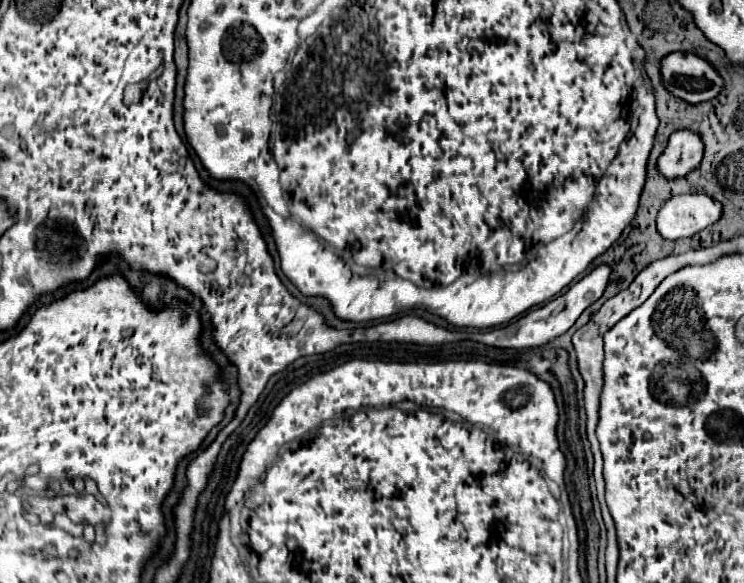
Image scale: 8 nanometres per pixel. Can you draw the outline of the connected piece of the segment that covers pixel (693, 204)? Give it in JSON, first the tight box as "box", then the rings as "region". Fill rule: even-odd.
{"box":[658,194,722,240],"region":[[[684,194],[670,198],[658,212],[658,232],[666,240],[690,238],[718,222],[722,204],[706,194]]]}

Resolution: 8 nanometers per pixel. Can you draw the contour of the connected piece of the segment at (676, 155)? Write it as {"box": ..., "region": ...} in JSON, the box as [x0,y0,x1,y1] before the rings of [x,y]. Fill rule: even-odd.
{"box":[656,130,704,180],"region":[[[678,130],[668,138],[666,150],[660,154],[656,168],[668,180],[682,178],[700,164],[702,152],[704,144],[696,132]]]}

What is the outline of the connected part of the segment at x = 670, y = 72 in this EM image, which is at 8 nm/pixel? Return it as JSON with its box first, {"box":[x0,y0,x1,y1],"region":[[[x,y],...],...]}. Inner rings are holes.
{"box":[660,52,724,104],"region":[[[670,52],[660,60],[660,76],[664,88],[690,104],[712,100],[724,88],[722,76],[690,52]]]}

